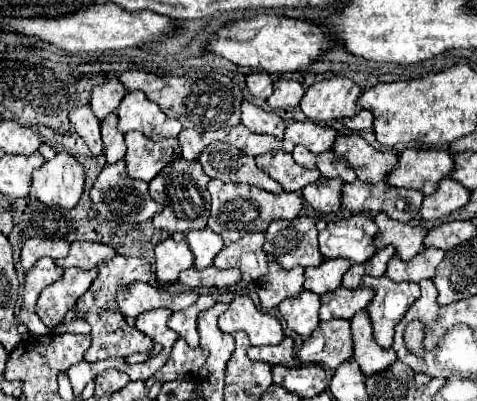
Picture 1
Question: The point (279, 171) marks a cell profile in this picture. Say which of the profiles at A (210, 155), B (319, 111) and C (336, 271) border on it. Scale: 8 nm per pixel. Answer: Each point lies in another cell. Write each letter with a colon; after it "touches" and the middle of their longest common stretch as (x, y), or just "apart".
A: touches (268, 175)
B: apart
C: apart

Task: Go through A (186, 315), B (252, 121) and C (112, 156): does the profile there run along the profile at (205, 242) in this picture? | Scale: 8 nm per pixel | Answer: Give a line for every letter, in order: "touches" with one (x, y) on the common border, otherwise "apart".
A: apart
B: apart
C: apart

